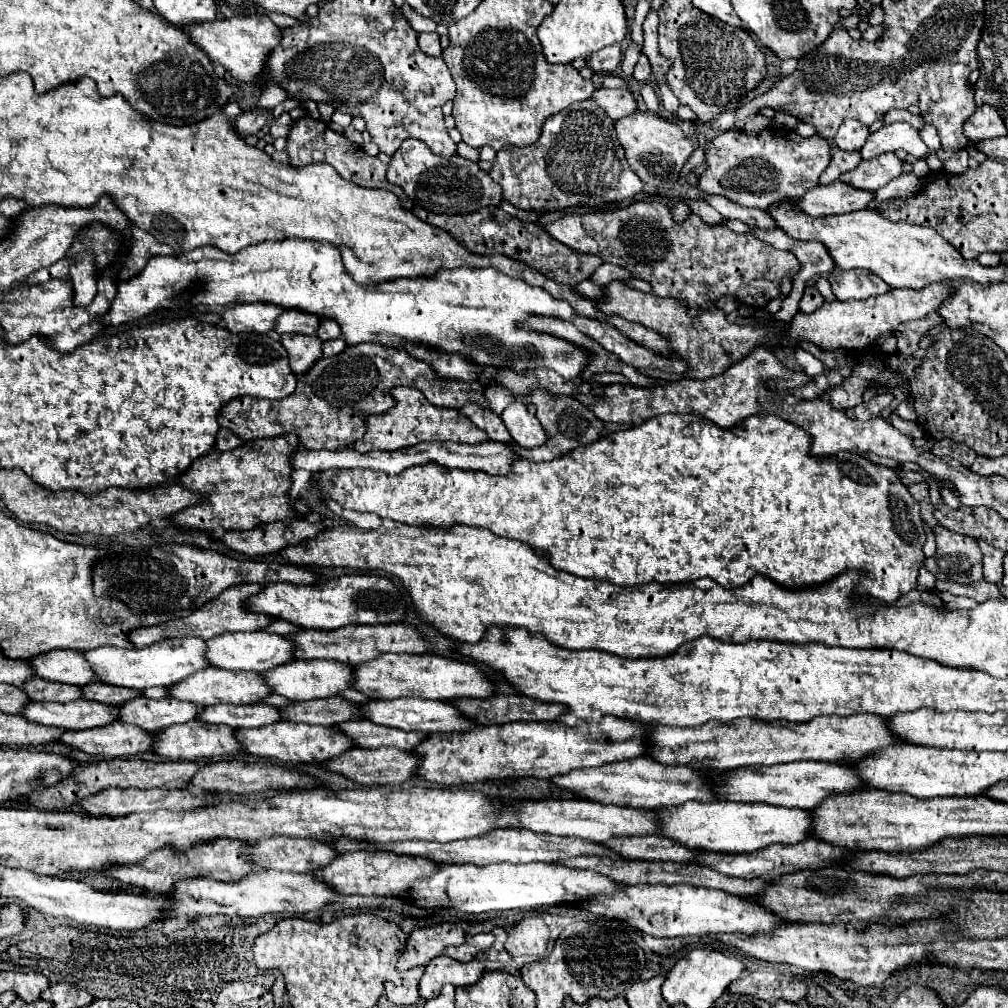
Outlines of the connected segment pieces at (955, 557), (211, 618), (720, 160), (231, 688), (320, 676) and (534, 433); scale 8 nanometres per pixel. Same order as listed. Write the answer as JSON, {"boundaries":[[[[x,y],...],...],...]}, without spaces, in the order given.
{"boundaries":[[[[941,525],[933,529],[937,539],[937,553],[933,559],[925,559],[925,567],[941,581],[957,581],[969,585],[983,579],[981,549],[977,539],[949,531]]],[[[235,585],[231,589],[225,589],[219,597],[211,599],[209,603],[205,603],[201,609],[189,613],[187,617],[179,619],[179,621],[173,621],[173,625],[169,627],[173,637],[203,637],[203,639],[211,639],[211,637],[217,637],[221,633],[227,633],[227,631],[259,631],[263,627],[267,627],[269,623],[273,623],[271,617],[267,615],[259,615],[259,613],[251,613],[243,607],[243,601],[249,597],[249,595],[255,595],[261,591],[261,585]]],[[[767,127],[759,135],[745,135],[731,129],[717,135],[707,153],[707,169],[699,177],[699,189],[709,195],[723,195],[741,207],[767,209],[785,199],[797,199],[819,185],[819,175],[829,165],[831,147],[819,137],[801,137],[793,129]]],[[[207,667],[201,669],[199,673],[193,673],[193,677],[187,677],[175,685],[167,687],[167,697],[173,697],[177,701],[189,701],[195,705],[217,705],[217,703],[233,703],[233,705],[249,705],[255,703],[263,697],[269,697],[271,689],[265,685],[261,673],[253,671],[225,671],[225,669],[215,669]]],[[[295,659],[291,665],[283,665],[283,669],[275,669],[271,673],[265,673],[267,685],[271,685],[273,693],[289,699],[289,701],[307,701],[307,699],[319,699],[319,697],[333,697],[339,691],[351,687],[353,681],[353,667],[343,665],[339,661],[305,661]]],[[[513,401],[501,415],[501,419],[505,421],[513,441],[519,447],[525,449],[533,449],[533,447],[541,447],[547,441],[547,433],[543,429],[543,425],[539,423],[539,419],[535,415],[527,413],[527,407],[519,401]]]]}

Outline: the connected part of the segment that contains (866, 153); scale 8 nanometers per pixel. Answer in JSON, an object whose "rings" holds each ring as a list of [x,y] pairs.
{"rings":[[[891,123],[891,125],[883,125],[879,131],[867,137],[865,145],[861,147],[861,157],[873,159],[881,153],[895,149],[905,149],[909,155],[917,159],[929,153],[927,145],[921,141],[919,133],[909,123]]]}

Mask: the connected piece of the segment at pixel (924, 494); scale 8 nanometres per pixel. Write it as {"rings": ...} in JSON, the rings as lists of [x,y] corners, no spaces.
{"rings":[[[921,481],[921,483],[915,483],[915,485],[907,485],[909,493],[917,499],[917,501],[923,501],[929,497],[929,485],[927,481]]]}

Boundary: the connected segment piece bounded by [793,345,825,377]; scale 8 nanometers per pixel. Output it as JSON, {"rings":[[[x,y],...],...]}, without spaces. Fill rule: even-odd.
{"rings":[[[793,345],[793,351],[795,351],[795,355],[797,355],[797,361],[799,361],[799,365],[803,367],[803,371],[809,375],[809,377],[813,377],[813,375],[817,375],[817,373],[823,373],[823,363],[819,363],[813,355],[809,355],[807,351],[801,351],[797,345]]]}

